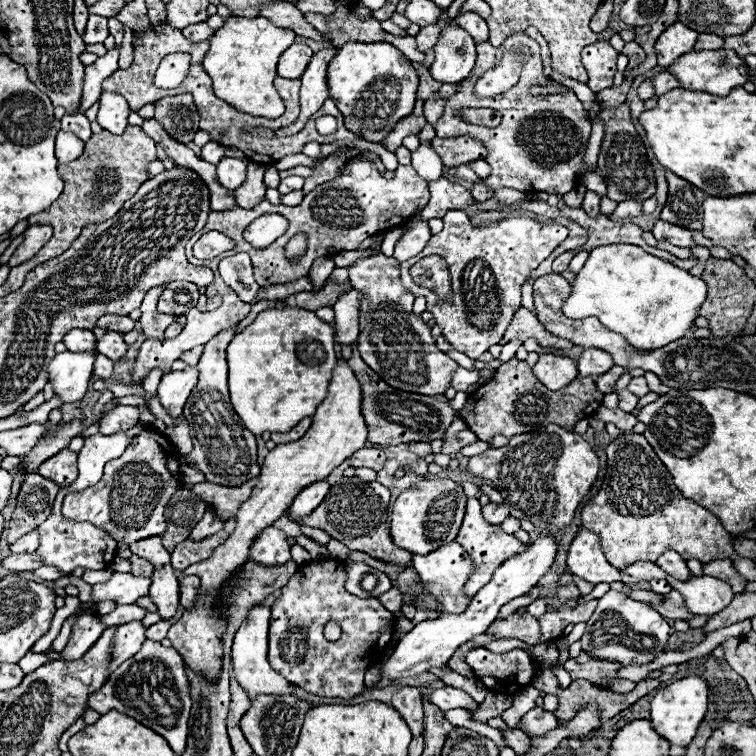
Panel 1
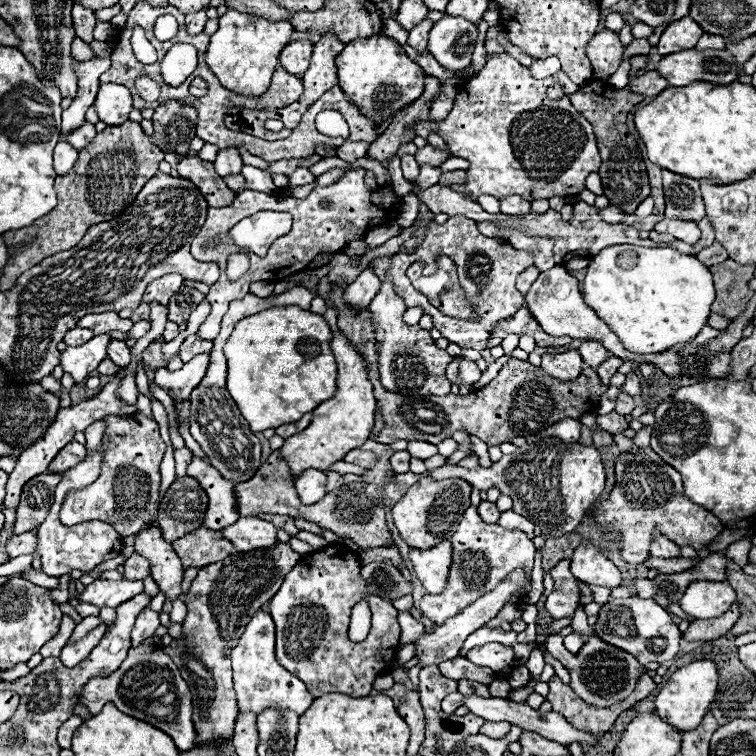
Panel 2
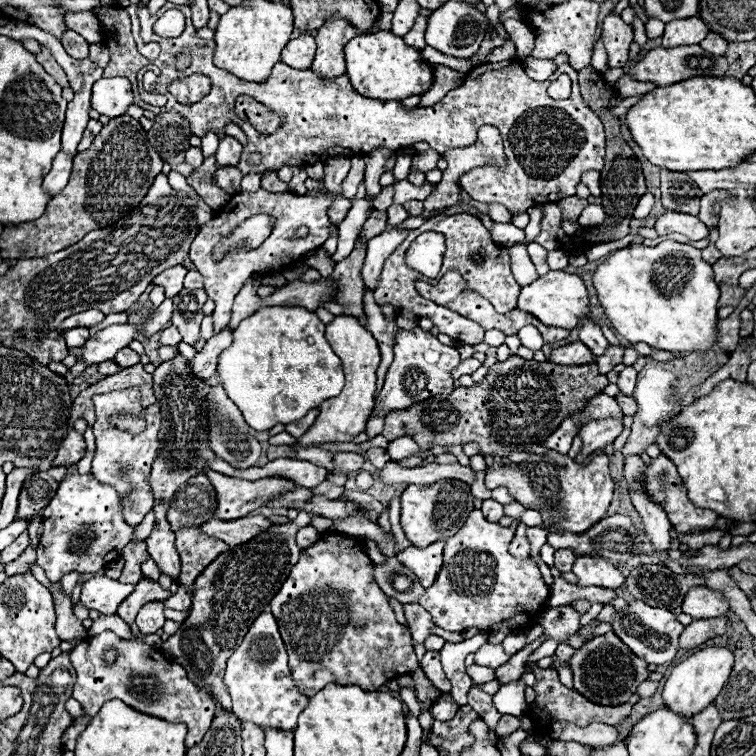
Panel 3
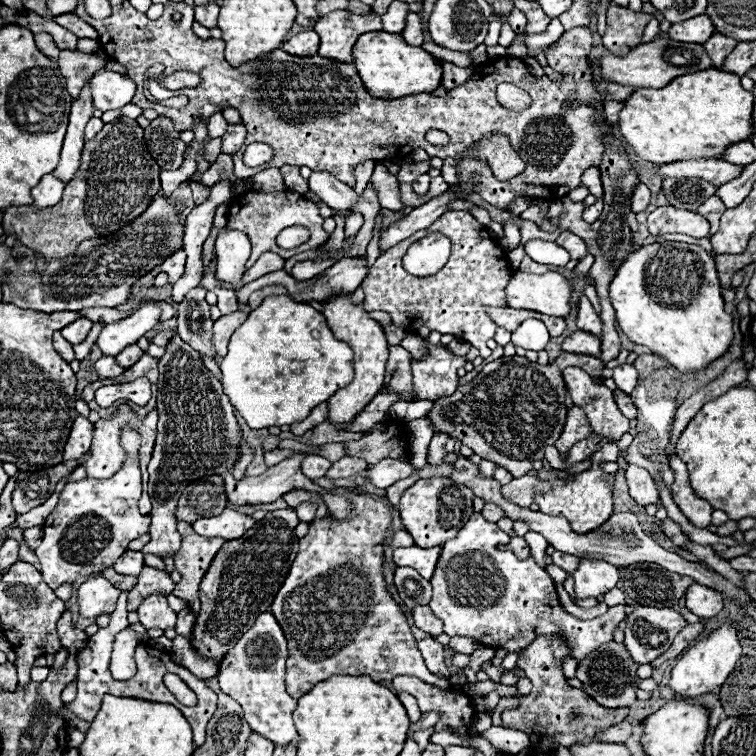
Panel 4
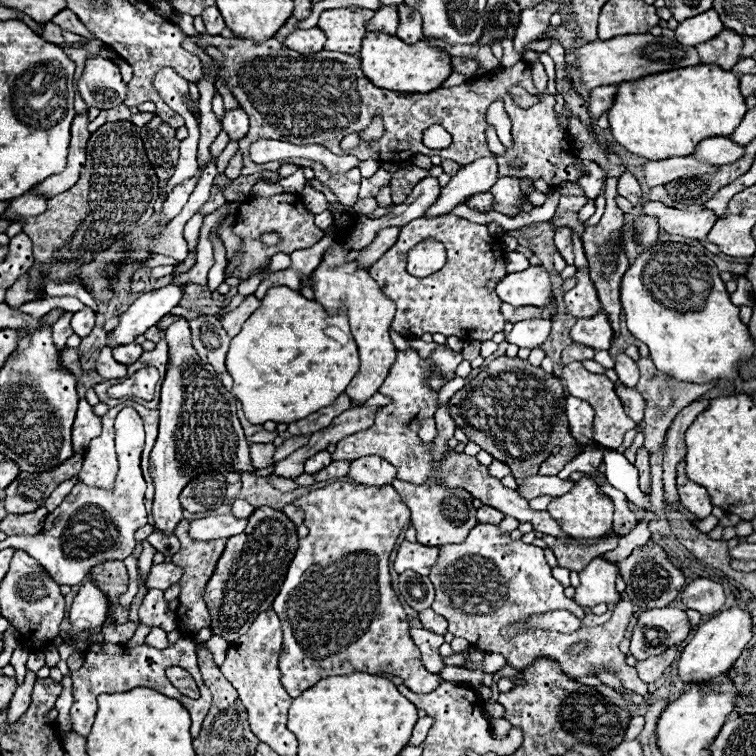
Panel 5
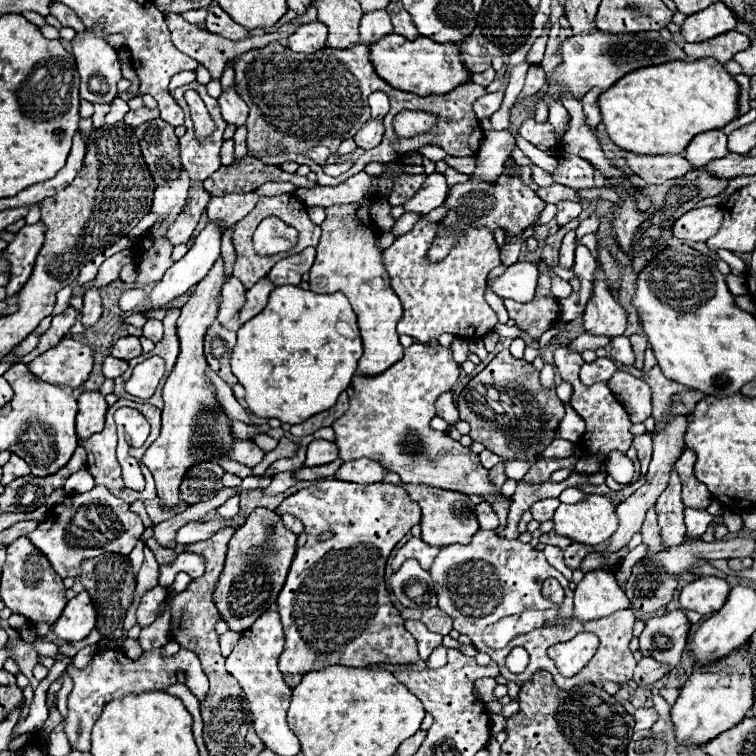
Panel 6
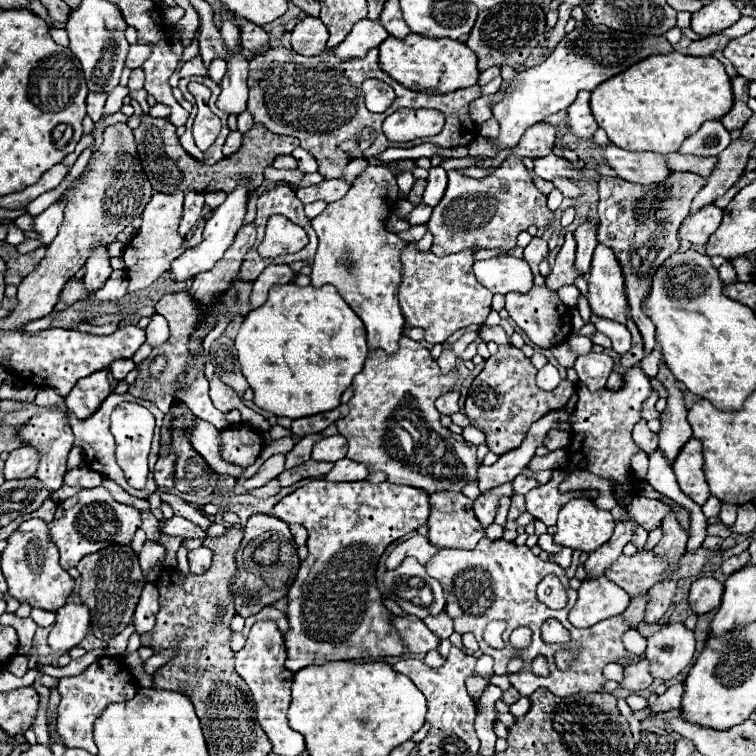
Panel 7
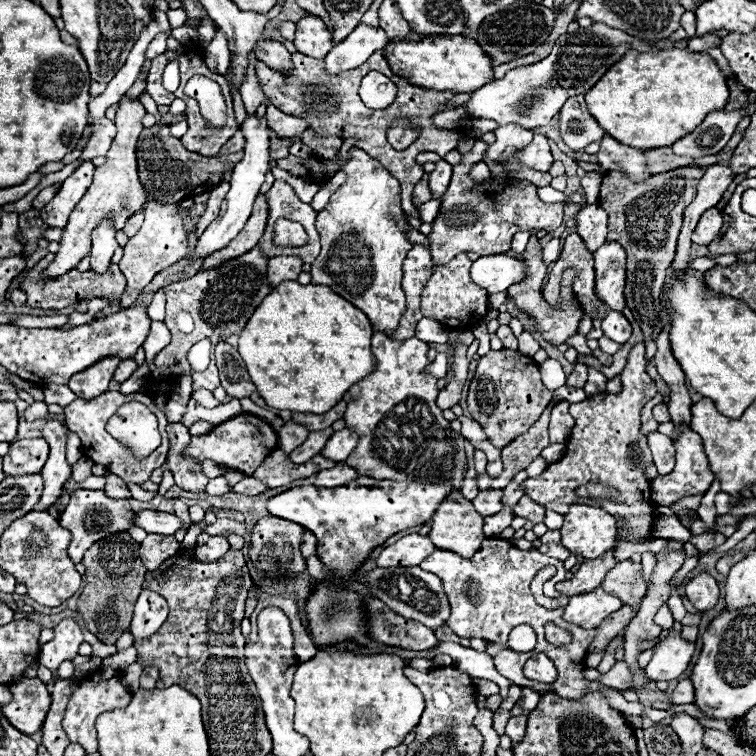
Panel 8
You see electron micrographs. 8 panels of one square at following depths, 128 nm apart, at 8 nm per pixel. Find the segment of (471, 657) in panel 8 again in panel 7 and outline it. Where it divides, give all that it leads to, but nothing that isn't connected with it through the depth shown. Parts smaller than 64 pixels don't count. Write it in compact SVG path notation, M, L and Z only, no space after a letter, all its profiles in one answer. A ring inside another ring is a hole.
M484 654L484 656L478 658L478 662L476 662L476 674L482 674L486 680L492 678L494 670L492 670L492 658L490 656Z

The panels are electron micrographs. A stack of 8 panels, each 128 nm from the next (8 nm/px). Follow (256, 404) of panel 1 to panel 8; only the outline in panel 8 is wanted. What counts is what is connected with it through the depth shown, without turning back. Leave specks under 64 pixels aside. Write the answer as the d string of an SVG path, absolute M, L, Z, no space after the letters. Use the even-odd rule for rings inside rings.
M288 280L278 284L272 294L268 294L268 298L264 298L264 302L256 308L240 334L238 352L246 362L248 374L256 384L258 394L268 406L276 410L322 414L340 402L352 384L376 368L376 358L370 350L372 332L374 330L368 316L340 298L340 294L332 292L328 286L302 286L296 280Z

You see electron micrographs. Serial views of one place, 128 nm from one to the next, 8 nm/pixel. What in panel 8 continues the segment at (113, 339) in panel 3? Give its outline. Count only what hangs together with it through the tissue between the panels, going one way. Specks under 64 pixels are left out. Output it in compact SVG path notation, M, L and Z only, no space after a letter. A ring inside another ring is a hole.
M256 114L248 116L242 122L242 132L246 136L244 158L234 166L232 180L230 180L230 192L226 194L226 198L222 202L222 208L220 208L218 218L198 238L196 252L194 252L196 258L204 258L206 254L212 254L212 252L224 248L244 228L244 222L246 222L246 218L252 212L252 204L254 204L256 196L260 194L260 186L264 184L264 176L266 176L268 168L270 168L270 134L272 134L272 130L268 126L266 116L262 116L262 118L258 118Z

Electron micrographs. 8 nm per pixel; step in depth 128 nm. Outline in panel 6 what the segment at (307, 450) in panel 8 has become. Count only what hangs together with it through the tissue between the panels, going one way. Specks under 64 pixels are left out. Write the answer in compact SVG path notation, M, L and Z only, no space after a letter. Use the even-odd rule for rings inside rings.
M298 446L296 456L276 460L276 462L272 464L272 472L274 472L274 474L278 474L278 472L294 472L294 470L298 470L300 466L304 466L304 460L306 460L306 446Z

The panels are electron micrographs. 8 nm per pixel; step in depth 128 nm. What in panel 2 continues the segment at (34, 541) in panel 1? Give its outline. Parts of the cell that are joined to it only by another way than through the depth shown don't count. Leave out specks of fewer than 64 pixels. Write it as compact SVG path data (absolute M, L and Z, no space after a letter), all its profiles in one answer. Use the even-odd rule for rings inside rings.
M24 532L24 534L16 534L6 542L6 554L8 558L16 558L22 554L32 554L36 548L36 538L32 532Z

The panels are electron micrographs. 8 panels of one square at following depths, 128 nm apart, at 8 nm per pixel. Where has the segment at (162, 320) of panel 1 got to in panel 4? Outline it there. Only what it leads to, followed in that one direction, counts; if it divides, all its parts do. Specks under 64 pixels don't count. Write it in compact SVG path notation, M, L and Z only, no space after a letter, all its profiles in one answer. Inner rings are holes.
M180 248L180 250L176 250L174 254L170 254L170 256L162 262L160 270L166 272L168 278L170 278L170 282L174 284L174 282L180 278L180 274L184 272L184 262L186 262L186 254L184 254L184 250Z

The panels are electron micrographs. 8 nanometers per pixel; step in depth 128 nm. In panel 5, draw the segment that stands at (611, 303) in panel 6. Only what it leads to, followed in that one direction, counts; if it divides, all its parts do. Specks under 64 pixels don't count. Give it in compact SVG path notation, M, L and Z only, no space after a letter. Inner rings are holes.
M602 308L598 310L598 314L590 318L578 318L570 334L574 342L592 346L594 350L608 350L614 338L614 330L610 326L608 314Z

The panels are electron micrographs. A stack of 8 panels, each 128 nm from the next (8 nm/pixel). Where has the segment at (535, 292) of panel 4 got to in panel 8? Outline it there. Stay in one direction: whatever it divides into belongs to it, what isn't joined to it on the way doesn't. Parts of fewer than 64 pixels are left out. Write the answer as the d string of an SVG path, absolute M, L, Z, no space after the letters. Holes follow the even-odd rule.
M506 254L482 256L472 262L470 278L480 288L488 290L488 294L506 292L512 284L524 278L524 262L510 258Z

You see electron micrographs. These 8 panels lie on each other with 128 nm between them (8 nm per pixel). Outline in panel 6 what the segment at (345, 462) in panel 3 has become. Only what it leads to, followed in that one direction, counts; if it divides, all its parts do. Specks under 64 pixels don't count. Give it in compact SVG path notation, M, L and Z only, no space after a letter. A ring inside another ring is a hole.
M338 458L336 462L330 462L328 466L330 468L320 468L320 466L314 466L314 468L300 468L300 470L296 470L292 476L294 476L294 480L320 480L320 478L330 478L332 474L334 474L334 470L338 470L340 468L340 464L342 464L342 460Z

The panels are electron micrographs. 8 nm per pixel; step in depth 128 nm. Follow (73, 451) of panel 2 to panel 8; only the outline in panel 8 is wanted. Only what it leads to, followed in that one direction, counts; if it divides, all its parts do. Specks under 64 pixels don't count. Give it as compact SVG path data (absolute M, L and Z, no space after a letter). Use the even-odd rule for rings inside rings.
M106 356L106 358L98 360L96 364L88 366L86 370L74 374L70 378L68 386L78 398L94 398L108 390L108 382L112 380L112 374L118 364L120 364L120 358Z

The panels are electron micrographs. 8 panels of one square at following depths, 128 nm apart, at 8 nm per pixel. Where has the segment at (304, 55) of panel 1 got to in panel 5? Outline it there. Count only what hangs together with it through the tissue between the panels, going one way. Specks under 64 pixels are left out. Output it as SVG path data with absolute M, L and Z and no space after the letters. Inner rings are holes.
M318 26L308 28L308 30L296 30L284 40L284 44L290 50L300 50L300 54L322 50L324 42L326 42L326 34Z

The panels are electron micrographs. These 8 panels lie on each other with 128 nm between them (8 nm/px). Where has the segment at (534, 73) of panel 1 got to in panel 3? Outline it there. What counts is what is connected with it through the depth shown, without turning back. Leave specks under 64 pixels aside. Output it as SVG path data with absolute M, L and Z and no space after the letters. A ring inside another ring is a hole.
M110 6L98 18L100 28L108 38L114 38L114 44L106 44L110 50L110 64L104 68L104 76L126 76L130 78L134 94L134 104L144 110L158 115L162 112L178 112L190 122L190 130L194 136L204 136L210 130L218 130L220 138L224 136L226 122L236 122L248 136L248 144L244 146L244 157L240 158L237 168L242 174L248 172L264 172L268 168L280 170L286 166L288 160L296 160L302 166L328 162L330 158L352 158L364 156L374 148L388 148L388 150L402 150L416 142L428 142L432 150L444 154L450 148L462 148L476 142L476 132L484 124L492 124L500 130L504 140L506 152L506 166L492 168L480 166L468 170L460 178L460 186L468 192L474 200L484 204L502 204L512 214L522 214L530 206L558 202L566 196L576 194L576 186L580 184L580 176L588 170L602 170L604 166L604 126L600 118L584 104L576 70L568 64L562 64L548 80L536 82L526 76L524 68L516 60L502 60L492 64L480 64L472 68L462 86L450 90L440 102L434 106L422 108L406 108L402 102L382 102L374 98L366 98L358 94L350 78L346 74L336 78L320 78L312 68L296 70L284 62L276 62L270 76L264 82L246 82L236 78L234 74L220 70L214 66L214 40L202 40L196 36L196 30L190 20L190 6L176 6L186 16L186 30L178 38L160 38L156 36L162 52L156 60L148 60L138 54L130 18L124 8ZM188 50L190 64L186 70L178 72L174 68L176 56ZM156 64L160 69L161 87L177 78L185 78L200 72L212 80L212 90L206 94L204 100L194 104L180 104L174 96L169 94L168 103L163 107L156 107L142 102L137 85L137 74L140 68ZM568 74L572 78L572 96L566 100L552 100L548 96L548 86L560 76ZM238 96L252 96L256 102L270 108L274 114L282 118L280 128L274 134L260 134L252 124L240 120L234 112L234 104ZM250 152L260 152L262 162L258 166L248 164Z

